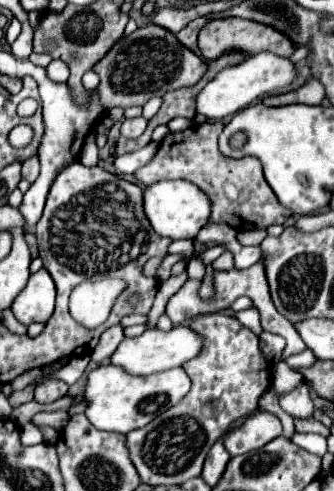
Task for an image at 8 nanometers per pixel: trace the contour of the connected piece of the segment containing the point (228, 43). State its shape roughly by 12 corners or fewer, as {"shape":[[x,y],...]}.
{"shape":[[240,17],[206,23],[206,59],[230,51],[290,57],[294,45],[272,27]]}

